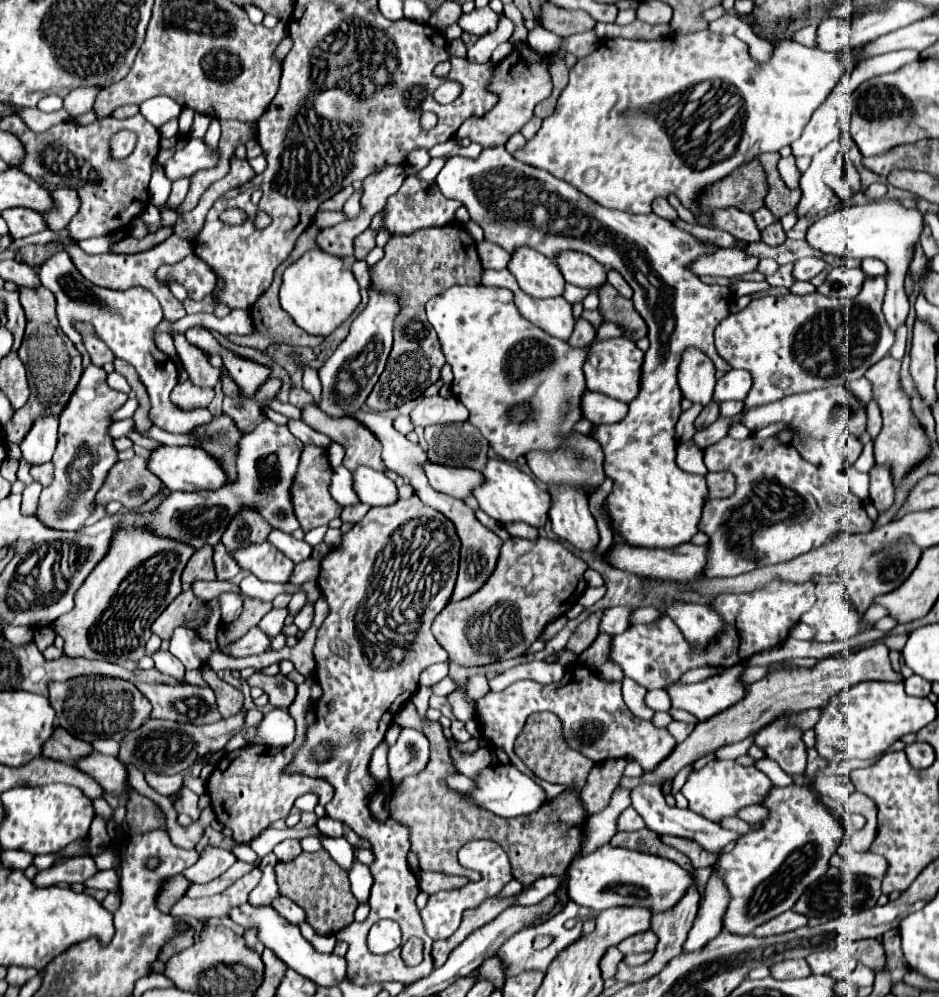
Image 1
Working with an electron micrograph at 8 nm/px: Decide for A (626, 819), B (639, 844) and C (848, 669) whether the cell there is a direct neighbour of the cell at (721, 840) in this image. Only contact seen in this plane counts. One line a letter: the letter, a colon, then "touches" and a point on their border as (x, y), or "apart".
A: touches (639, 815)
B: touches (652, 830)
C: touches (646, 784)

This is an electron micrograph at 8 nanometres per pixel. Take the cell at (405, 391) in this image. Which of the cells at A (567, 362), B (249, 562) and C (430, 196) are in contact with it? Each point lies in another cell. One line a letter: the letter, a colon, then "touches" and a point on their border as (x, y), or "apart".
A: touches (430, 322)
B: apart
C: touches (423, 228)

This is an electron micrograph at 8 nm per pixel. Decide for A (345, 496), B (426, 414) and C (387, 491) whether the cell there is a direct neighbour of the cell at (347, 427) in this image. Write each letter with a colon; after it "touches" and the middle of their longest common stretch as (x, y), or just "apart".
A: touches (347, 469)
B: apart
C: touches (370, 468)

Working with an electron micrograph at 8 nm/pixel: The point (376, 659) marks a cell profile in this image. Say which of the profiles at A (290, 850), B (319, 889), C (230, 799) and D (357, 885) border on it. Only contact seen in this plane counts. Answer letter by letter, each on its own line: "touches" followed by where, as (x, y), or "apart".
A: apart
B: touches (344, 927)
C: touches (303, 742)
D: touches (372, 882)

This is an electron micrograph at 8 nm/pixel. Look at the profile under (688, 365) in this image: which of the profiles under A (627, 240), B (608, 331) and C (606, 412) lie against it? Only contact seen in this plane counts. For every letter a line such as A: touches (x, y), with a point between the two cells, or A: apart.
A: touches (681, 360)
B: apart
C: apart

